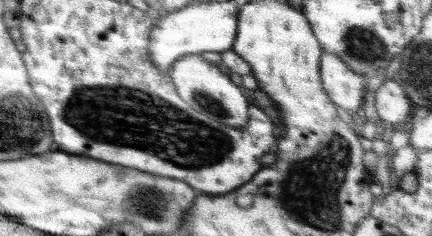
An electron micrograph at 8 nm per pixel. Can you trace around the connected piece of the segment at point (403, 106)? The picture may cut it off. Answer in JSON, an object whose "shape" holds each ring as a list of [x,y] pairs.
{"shape":[[[397,78],[385,80],[375,92],[376,113],[382,121],[382,125],[391,128],[398,123],[410,121],[414,105],[406,96],[406,92]]]}

